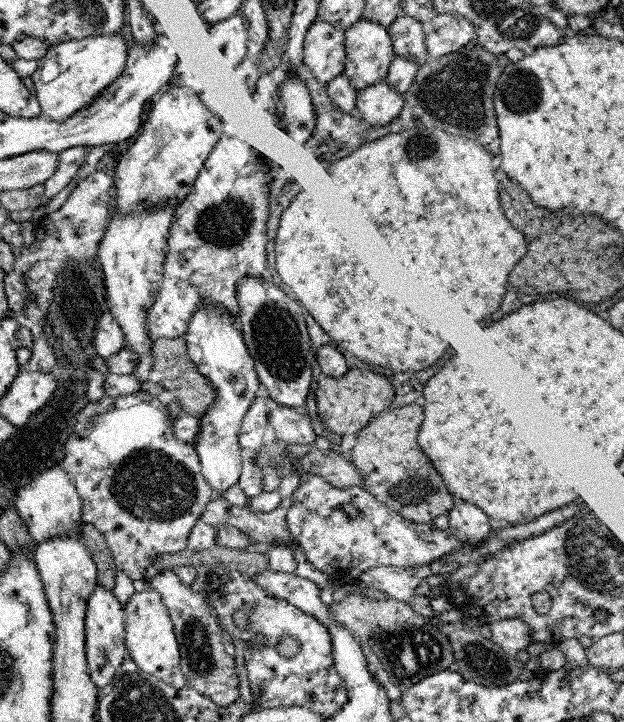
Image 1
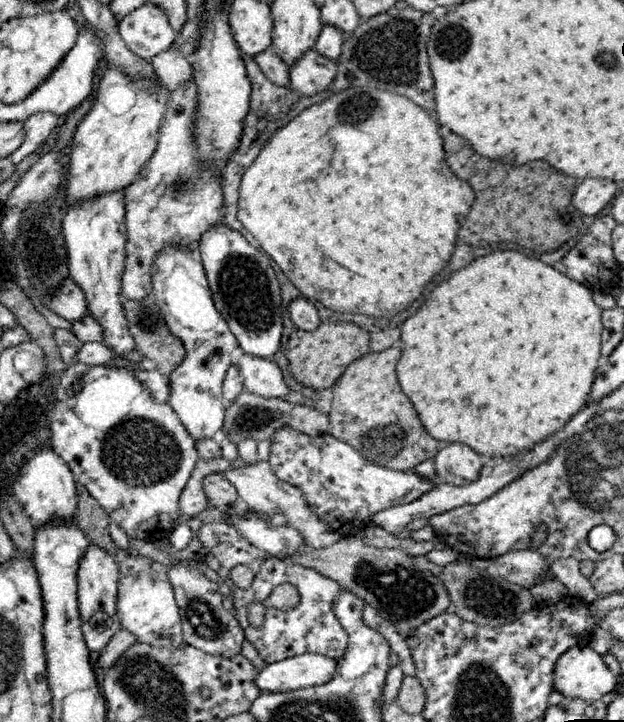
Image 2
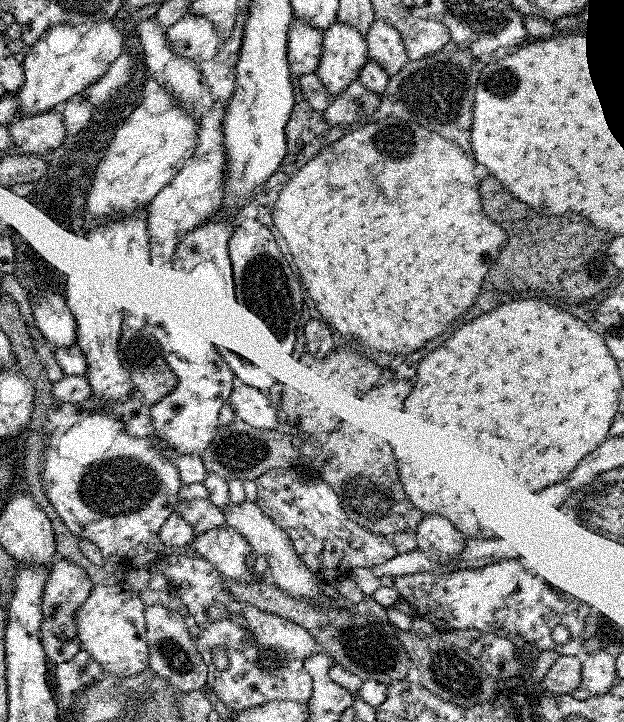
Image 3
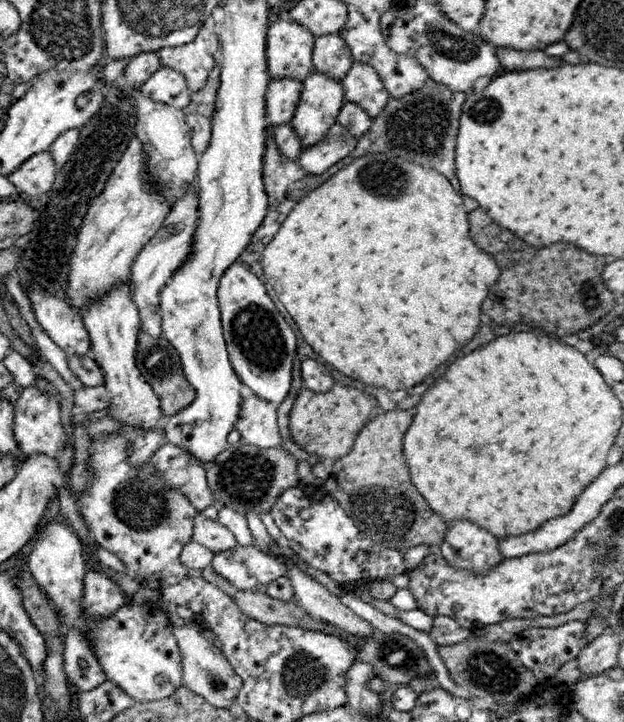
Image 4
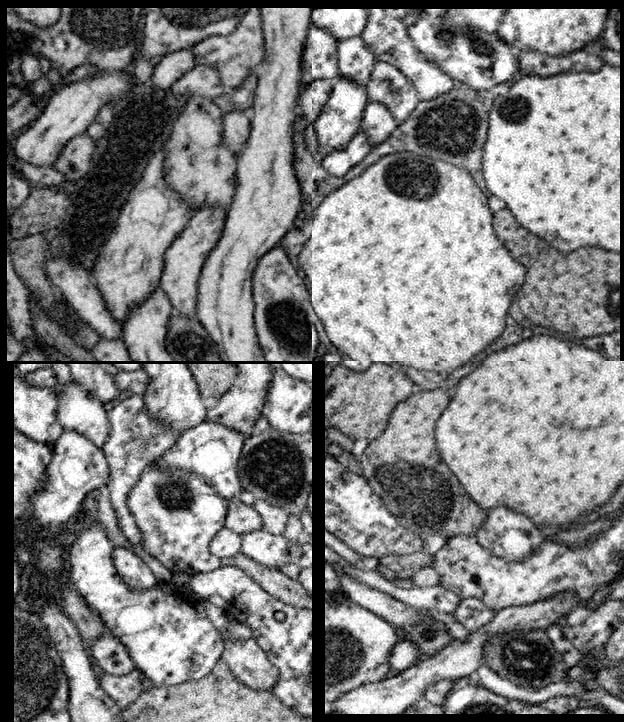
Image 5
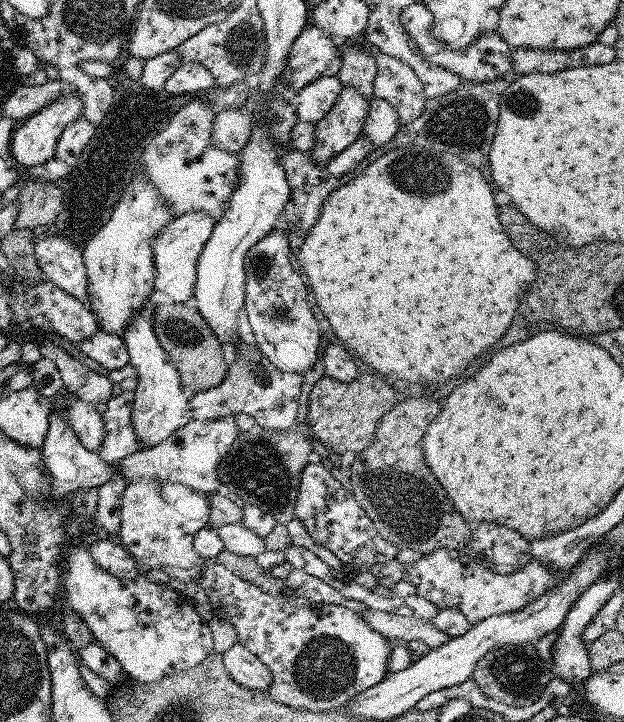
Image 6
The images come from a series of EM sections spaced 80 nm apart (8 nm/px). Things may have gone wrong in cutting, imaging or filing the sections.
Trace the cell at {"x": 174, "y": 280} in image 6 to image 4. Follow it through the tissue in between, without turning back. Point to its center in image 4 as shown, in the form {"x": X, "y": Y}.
{"x": 170, "y": 248}

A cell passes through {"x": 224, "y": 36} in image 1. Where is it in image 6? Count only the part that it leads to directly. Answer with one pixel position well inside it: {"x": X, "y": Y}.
{"x": 190, "y": 78}

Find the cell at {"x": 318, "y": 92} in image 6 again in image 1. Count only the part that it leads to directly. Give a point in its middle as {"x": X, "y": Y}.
{"x": 326, "y": 48}

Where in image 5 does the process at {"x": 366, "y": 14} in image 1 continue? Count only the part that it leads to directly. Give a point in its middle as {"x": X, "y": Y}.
{"x": 356, "y": 60}

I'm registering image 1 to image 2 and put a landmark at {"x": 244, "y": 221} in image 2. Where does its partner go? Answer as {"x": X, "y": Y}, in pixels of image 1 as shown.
{"x": 281, "y": 266}

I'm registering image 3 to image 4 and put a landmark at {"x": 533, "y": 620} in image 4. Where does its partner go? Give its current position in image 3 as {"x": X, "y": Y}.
{"x": 499, "y": 632}

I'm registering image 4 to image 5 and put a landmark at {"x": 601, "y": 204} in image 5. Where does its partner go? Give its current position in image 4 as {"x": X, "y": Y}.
{"x": 577, "y": 205}

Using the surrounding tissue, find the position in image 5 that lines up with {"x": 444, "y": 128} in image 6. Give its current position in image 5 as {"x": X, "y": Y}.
{"x": 439, "y": 136}

